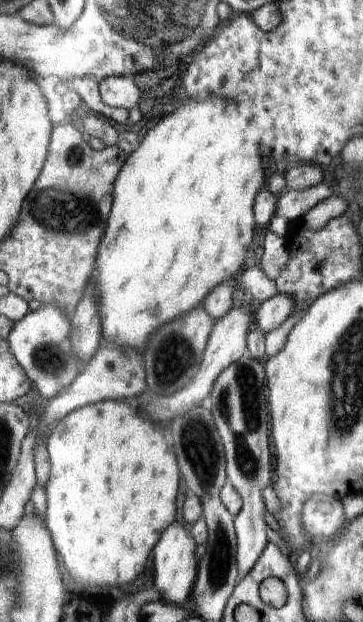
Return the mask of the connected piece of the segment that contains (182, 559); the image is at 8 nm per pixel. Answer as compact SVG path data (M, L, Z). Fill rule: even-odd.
M174 520L162 532L152 552L154 560L154 585L160 594L160 602L182 606L190 600L190 594L196 581L199 558L196 556L196 540L186 522Z

